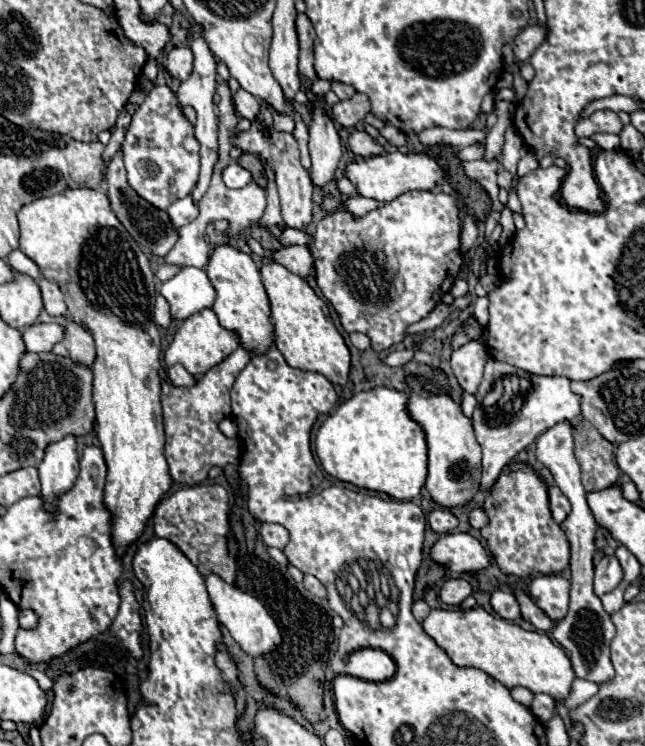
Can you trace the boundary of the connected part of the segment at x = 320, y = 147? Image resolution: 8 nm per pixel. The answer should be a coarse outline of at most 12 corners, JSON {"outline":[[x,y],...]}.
{"outline":[[325,108],[309,126],[311,182],[327,186],[341,160],[341,140]]}

